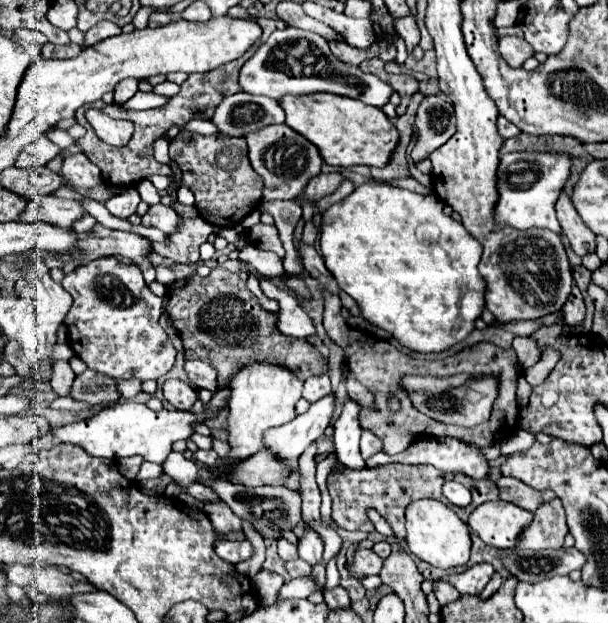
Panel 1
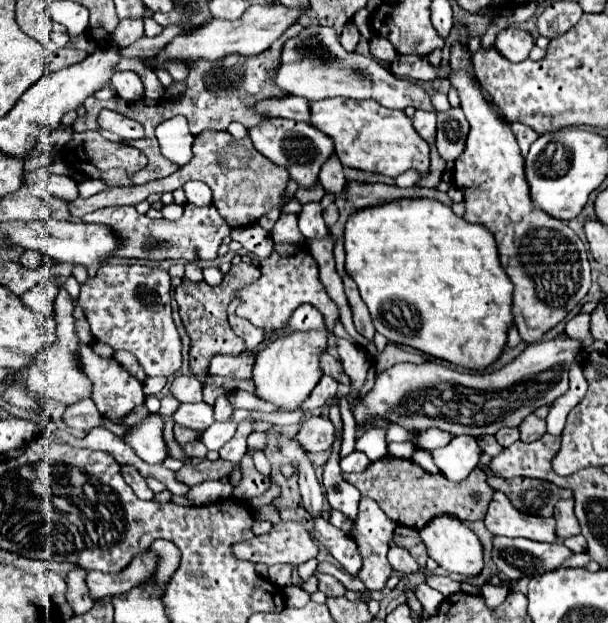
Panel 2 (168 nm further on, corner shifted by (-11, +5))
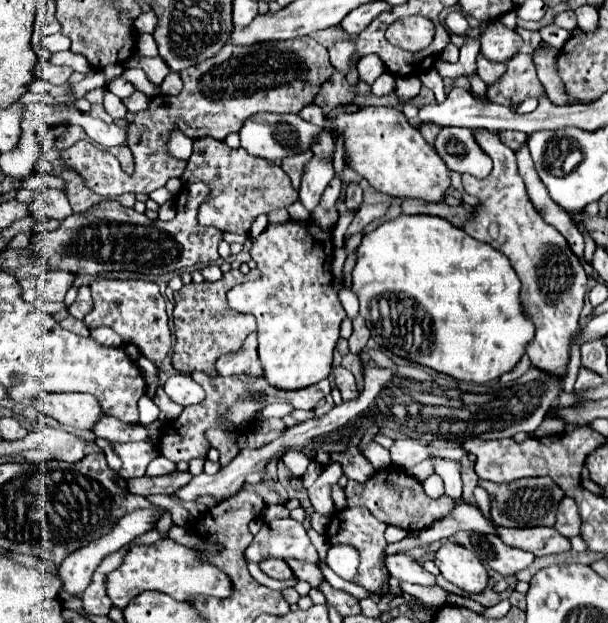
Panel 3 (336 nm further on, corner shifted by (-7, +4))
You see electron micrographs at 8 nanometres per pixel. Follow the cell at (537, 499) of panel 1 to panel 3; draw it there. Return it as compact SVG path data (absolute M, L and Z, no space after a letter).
M546 476L540 478L522 478L510 484L494 484L480 480L478 482L490 496L490 516L496 526L502 528L530 528L530 526L554 526L556 510L560 498L564 498L564 490Z

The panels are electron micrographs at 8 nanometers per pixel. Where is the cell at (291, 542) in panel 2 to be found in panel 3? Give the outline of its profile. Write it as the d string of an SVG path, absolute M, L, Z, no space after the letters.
M292 518L274 520L272 526L264 524L244 554L256 564L264 558L296 558L312 564L318 562L318 552L312 546L304 526Z

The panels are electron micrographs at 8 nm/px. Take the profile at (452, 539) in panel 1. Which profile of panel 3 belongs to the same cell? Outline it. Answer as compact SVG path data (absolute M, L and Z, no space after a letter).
M444 544L434 562L448 582L468 594L482 594L488 586L488 572L478 556L460 544Z

